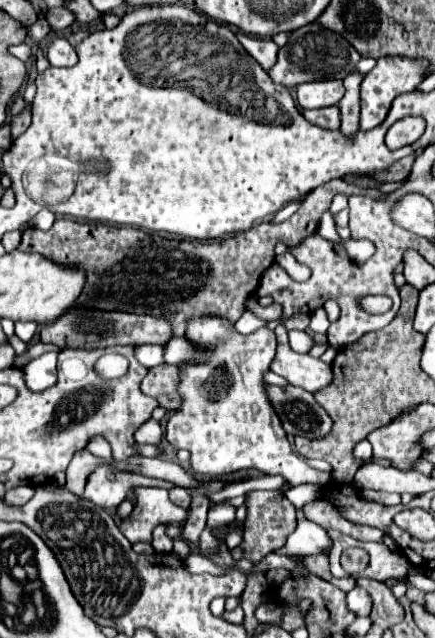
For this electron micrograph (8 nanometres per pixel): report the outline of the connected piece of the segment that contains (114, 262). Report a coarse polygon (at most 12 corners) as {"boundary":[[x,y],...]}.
{"boundary":[[333,179],[283,223],[197,243],[57,219],[19,251],[85,265],[75,305],[235,323],[277,241],[317,231]]}

